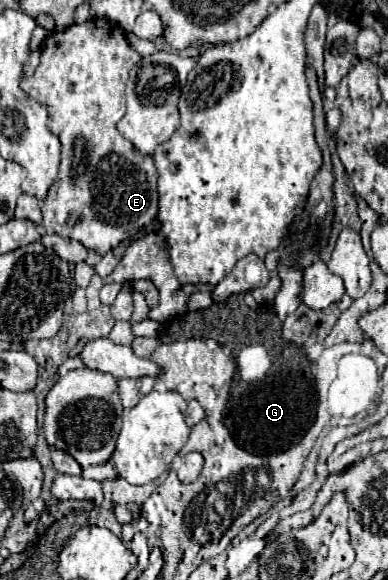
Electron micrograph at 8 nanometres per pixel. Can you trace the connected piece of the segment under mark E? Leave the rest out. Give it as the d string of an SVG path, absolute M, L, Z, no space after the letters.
M89 19L87 23L81 23L81 25L71 25L67 27L65 31L57 31L53 35L49 35L43 43L43 53L41 53L41 65L37 67L37 71L31 75L31 77L25 77L21 87L25 93L29 93L31 97L35 97L39 103L47 105L49 109L49 129L61 139L61 167L59 167L59 173L57 173L57 181L55 185L49 189L47 197L43 199L43 229L47 233L57 233L61 237L69 237L69 239L75 239L79 243L83 243L87 249L93 249L97 251L99 255L111 251L113 247L117 247L123 239L131 237L133 233L141 231L141 229L147 227L151 221L155 221L157 217L157 169L155 169L155 163L153 163L153 157L147 157L147 155L141 155L131 141L127 141L119 131L117 131L117 121L125 115L125 83L127 83L127 77L129 77L129 71L131 67L135 67L137 63L141 61L141 55L129 45L129 41L125 39L125 33L123 29L109 21L109 19Z

